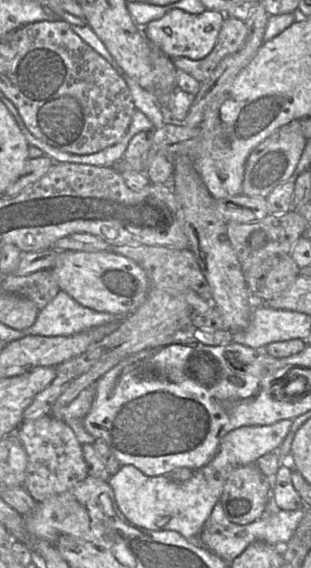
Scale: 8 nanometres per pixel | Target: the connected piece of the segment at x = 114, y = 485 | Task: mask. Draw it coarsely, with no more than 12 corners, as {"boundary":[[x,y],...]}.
{"boundary":[[292,420],[242,426],[184,482],[123,465],[108,480],[137,527],[194,544],[230,472],[276,452]]}

